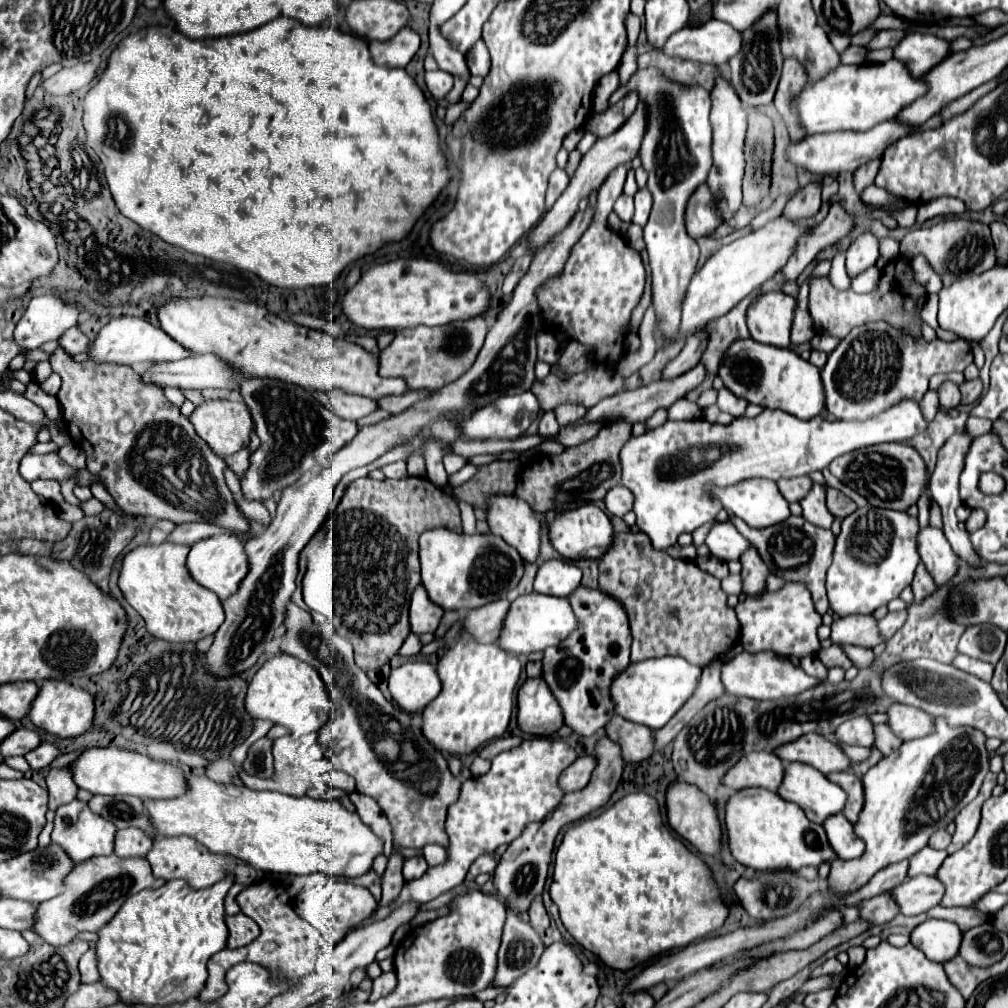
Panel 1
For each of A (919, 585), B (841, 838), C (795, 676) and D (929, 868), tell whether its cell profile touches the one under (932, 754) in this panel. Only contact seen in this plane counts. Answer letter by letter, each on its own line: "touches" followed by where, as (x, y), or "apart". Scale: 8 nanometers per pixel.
A: apart
B: touches (863, 844)
C: apart
D: touches (918, 851)

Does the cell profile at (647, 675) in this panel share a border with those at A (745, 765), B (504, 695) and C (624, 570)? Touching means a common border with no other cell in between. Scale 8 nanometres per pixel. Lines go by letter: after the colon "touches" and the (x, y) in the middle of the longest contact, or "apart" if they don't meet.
A: apart
B: apart
C: touches (670, 655)

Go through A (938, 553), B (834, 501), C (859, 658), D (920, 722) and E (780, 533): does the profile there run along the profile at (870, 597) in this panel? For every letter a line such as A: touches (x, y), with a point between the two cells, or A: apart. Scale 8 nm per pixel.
A: touches (917, 546)
B: touches (850, 513)
C: apart
D: apart
E: touches (826, 573)

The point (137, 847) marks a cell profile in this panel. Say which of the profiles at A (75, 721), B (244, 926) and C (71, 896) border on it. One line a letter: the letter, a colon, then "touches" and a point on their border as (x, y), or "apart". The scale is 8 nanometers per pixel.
A: apart
B: apart
C: touches (128, 857)

